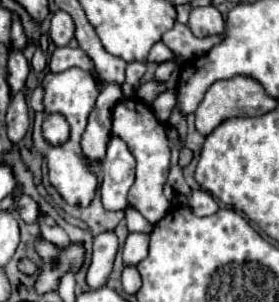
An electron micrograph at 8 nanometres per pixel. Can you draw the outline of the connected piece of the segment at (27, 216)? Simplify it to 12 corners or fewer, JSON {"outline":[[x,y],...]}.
{"outline":[[30,196],[18,198],[22,220],[26,224],[38,222],[42,208]]}

